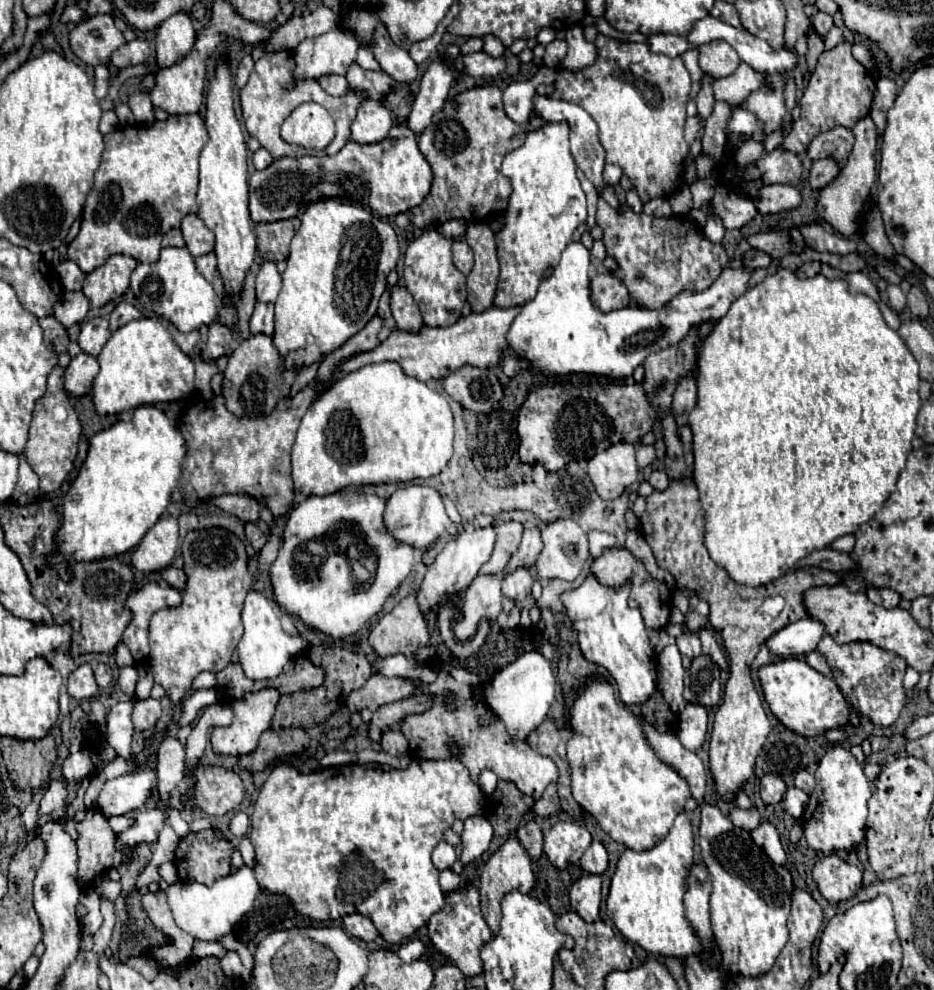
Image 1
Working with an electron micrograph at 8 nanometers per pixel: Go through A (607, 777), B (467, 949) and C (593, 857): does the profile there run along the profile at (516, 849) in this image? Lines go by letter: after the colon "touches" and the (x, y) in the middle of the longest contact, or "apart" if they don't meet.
A: apart
B: touches (481, 910)
C: apart

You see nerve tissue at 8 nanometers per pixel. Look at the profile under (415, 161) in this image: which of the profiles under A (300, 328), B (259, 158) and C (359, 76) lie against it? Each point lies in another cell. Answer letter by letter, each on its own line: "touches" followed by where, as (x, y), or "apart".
A: touches (355, 204)
B: touches (264, 168)
C: touches (373, 142)

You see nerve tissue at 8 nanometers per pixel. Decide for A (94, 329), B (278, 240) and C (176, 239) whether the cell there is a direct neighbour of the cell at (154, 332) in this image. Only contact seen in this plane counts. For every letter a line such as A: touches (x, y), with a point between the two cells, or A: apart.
A: touches (104, 345)
B: apart
C: apart

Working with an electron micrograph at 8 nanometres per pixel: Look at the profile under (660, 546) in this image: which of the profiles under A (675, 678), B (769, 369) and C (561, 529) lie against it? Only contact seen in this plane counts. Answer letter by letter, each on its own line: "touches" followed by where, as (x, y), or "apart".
A: apart
B: touches (719, 564)
C: apart

